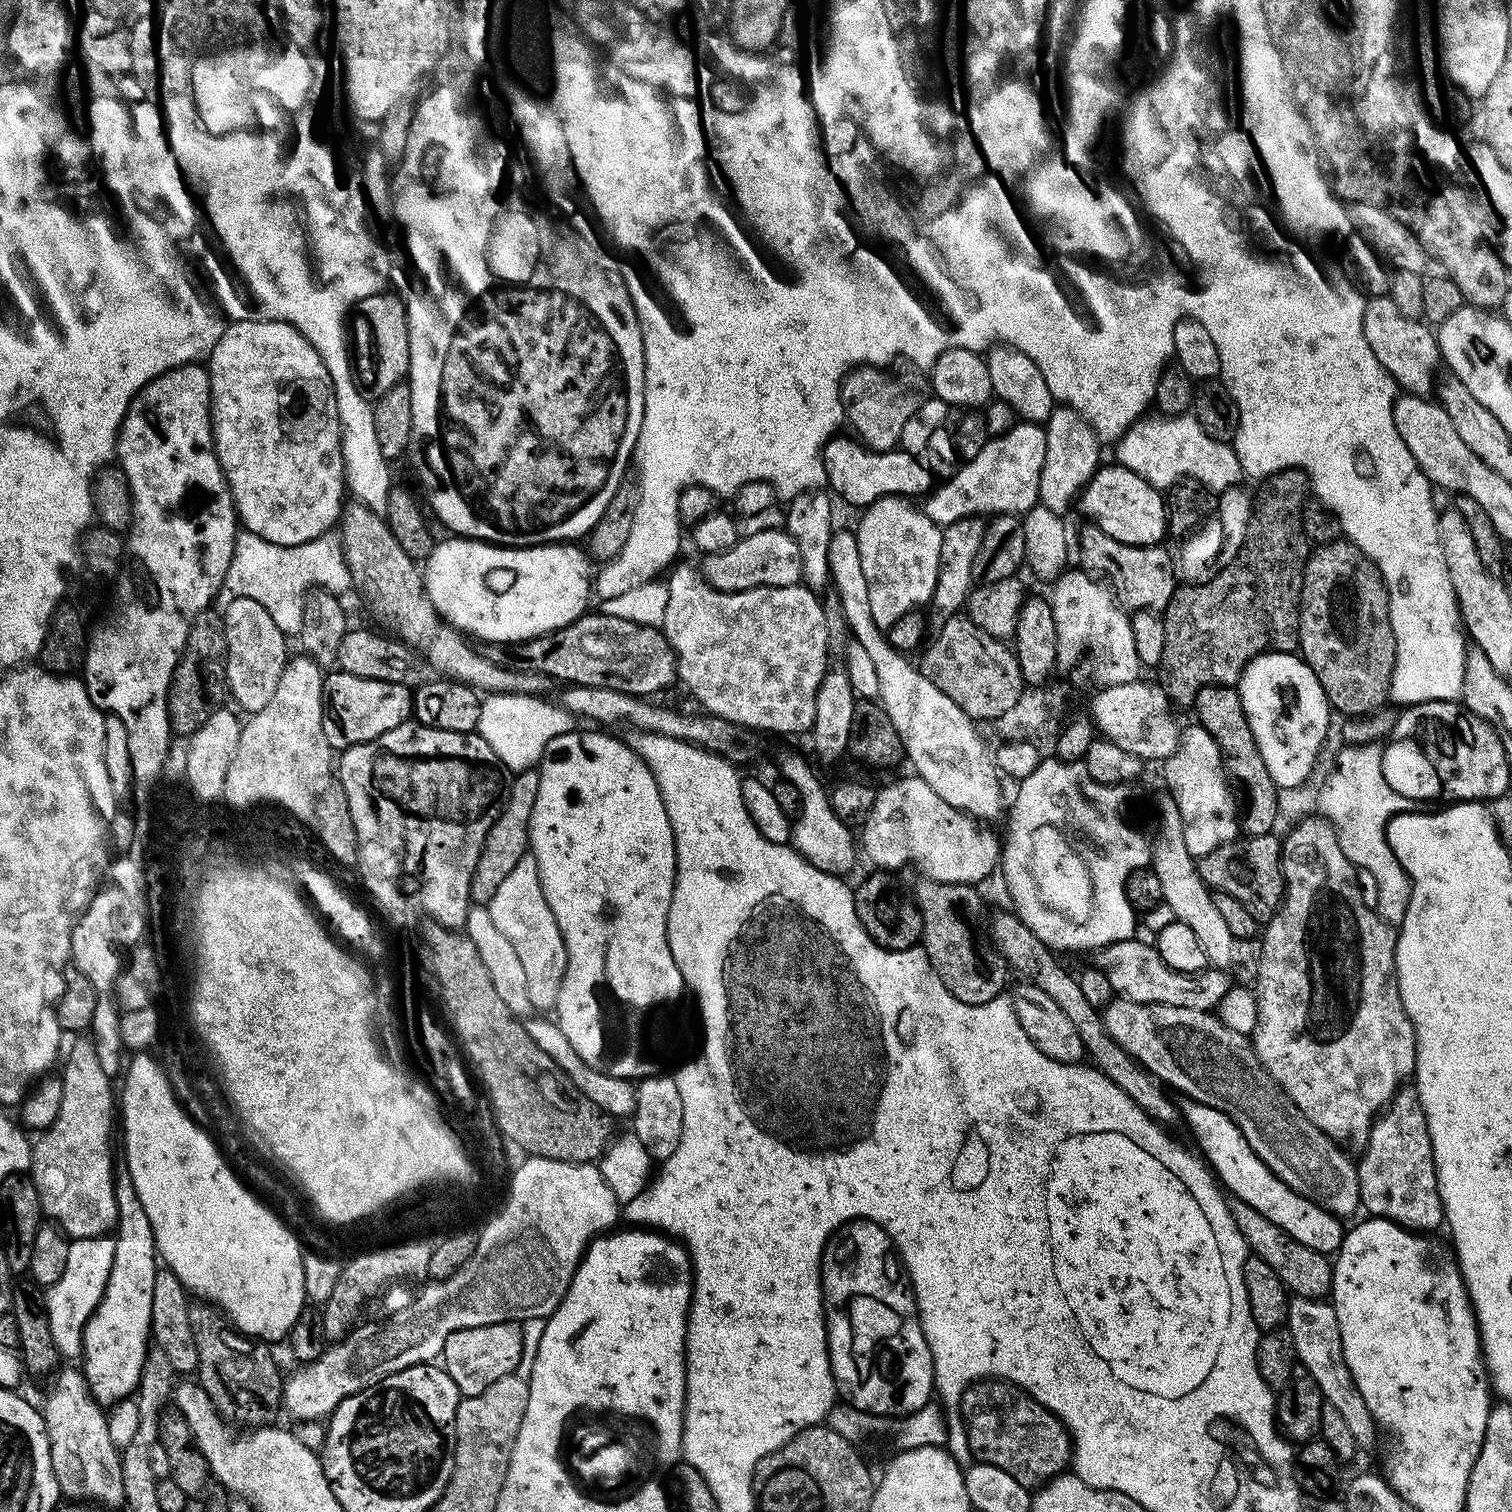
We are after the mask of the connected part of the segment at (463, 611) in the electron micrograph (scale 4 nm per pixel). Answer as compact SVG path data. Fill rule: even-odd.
M448 538L433 547L432 553L422 568L424 589L428 591L430 602L436 611L452 625L453 628L469 637L477 636L484 644L520 644L523 640L532 640L536 636L544 636L548 632L558 630L570 622L574 622L579 616L589 611L588 592L590 596L590 572L588 576L588 564L585 553L576 549L577 545L572 542L562 544L539 544L533 548L505 548L495 544L486 544L483 540L469 540L467 538Z

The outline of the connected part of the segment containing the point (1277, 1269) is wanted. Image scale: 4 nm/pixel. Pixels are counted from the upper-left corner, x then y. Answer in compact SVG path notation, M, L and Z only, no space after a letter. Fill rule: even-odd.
M1232 1198L1228 1200L1228 1208L1232 1212L1234 1222L1248 1243L1251 1255L1262 1258L1283 1282L1285 1289L1295 1296L1323 1299L1329 1295L1332 1288L1332 1265L1329 1257L1318 1250L1310 1250L1310 1246L1302 1246L1286 1230L1274 1226L1270 1218L1262 1218L1254 1206L1246 1206L1246 1202Z

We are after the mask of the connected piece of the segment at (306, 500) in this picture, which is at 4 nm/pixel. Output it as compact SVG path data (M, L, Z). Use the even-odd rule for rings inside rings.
M249 318L247 320L232 320L228 322L228 325L221 330L216 336L216 341L212 344L212 349L208 352L208 392L212 395L212 444L210 443L211 451L214 453L217 463L220 466L220 473L224 478L224 483L226 485L227 495L230 497L230 503L234 509L234 516L237 521L247 531L253 532L261 536L266 542L274 542L278 546L298 546L302 542L310 542L314 538L325 535L329 530L335 529L338 524L338 519L342 511L342 499L340 500L340 488L342 492L342 480L338 475L338 432L335 427L334 429L328 425L328 412L324 409L324 400L320 397L321 389L317 387L314 383L311 375L306 371L305 365L300 364L298 361L292 357L292 348L288 345L289 333L285 331L281 325L271 321L271 320L261 320L259 318Z

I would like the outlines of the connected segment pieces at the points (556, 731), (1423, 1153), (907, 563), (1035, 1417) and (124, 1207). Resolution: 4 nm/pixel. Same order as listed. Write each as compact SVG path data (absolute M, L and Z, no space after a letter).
M488 694L481 699L476 732L486 738L486 742L490 742L490 750L494 750L497 761L507 771L509 768L520 774L526 768L536 768L551 740L573 731L573 714L559 703L544 702L546 701L535 696L519 694Z
M1404 1086L1392 1097L1386 1110L1381 1111L1372 1122L1368 1132L1364 1157L1359 1157L1356 1165L1358 1174L1358 1190L1360 1191L1360 1208L1369 1217L1389 1220L1406 1228L1410 1232L1421 1234L1435 1233L1435 1228L1445 1223L1444 1203L1438 1190L1436 1163L1430 1142L1430 1130L1426 1122L1426 1114L1422 1110L1422 1102L1418 1090L1414 1086Z
M883 496L865 507L859 513L860 521L854 525L863 575L876 562L890 562L890 558L896 562L896 604L892 604L890 612L884 612L882 604L874 604L874 622L882 630L898 622L902 614L931 605L938 574L941 529L917 507L910 508L906 504L909 503L896 496Z
M999 1378L977 1380L960 1395L958 1411L968 1433L973 1457L979 1463L998 1466L998 1470L1006 1470L1006 1474L1010 1474L1010 1478L1014 1478L1018 1486L1039 1490L1049 1480L1061 1475L1072 1463L1072 1437L1069 1436L1064 1423L1050 1409L1042 1406L1016 1384L1010 1384L1007 1380Z
M122 1156L115 1159L113 1180L117 1214L113 1237L114 1263L103 1297L84 1327L80 1355L81 1362L84 1362L82 1371L92 1397L104 1408L129 1399L137 1391L143 1362L150 1349L154 1282L159 1272L153 1228L134 1190L128 1162Z

